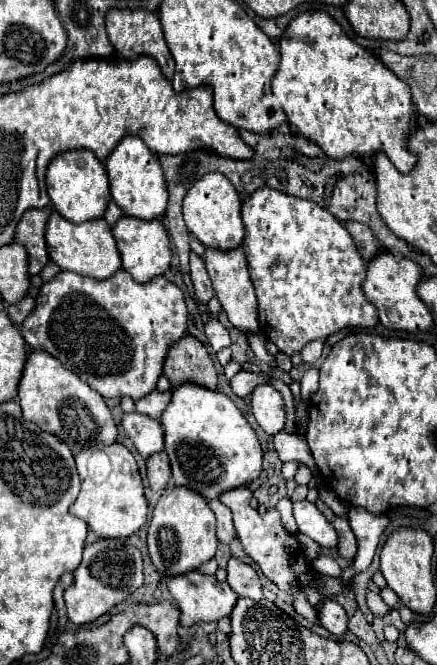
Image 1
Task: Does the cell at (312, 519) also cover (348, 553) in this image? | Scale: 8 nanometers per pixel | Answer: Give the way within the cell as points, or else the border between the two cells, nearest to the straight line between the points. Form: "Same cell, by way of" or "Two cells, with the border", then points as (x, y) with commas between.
Two cells, with the border (315, 503), (336, 530), (336, 548)

